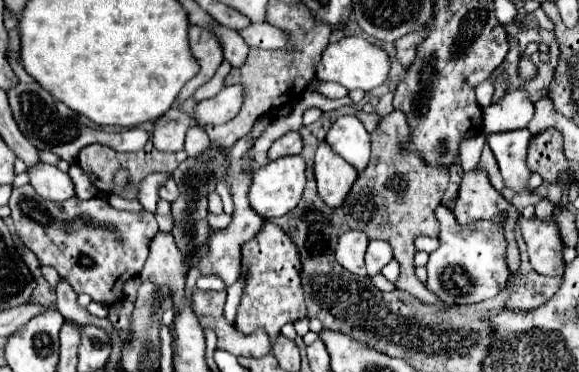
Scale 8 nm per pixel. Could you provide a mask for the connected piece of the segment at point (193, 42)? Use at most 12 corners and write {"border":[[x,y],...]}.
{"border":[[189,29],[189,49],[199,73],[179,93],[177,103],[193,97],[223,61],[213,31]]}

